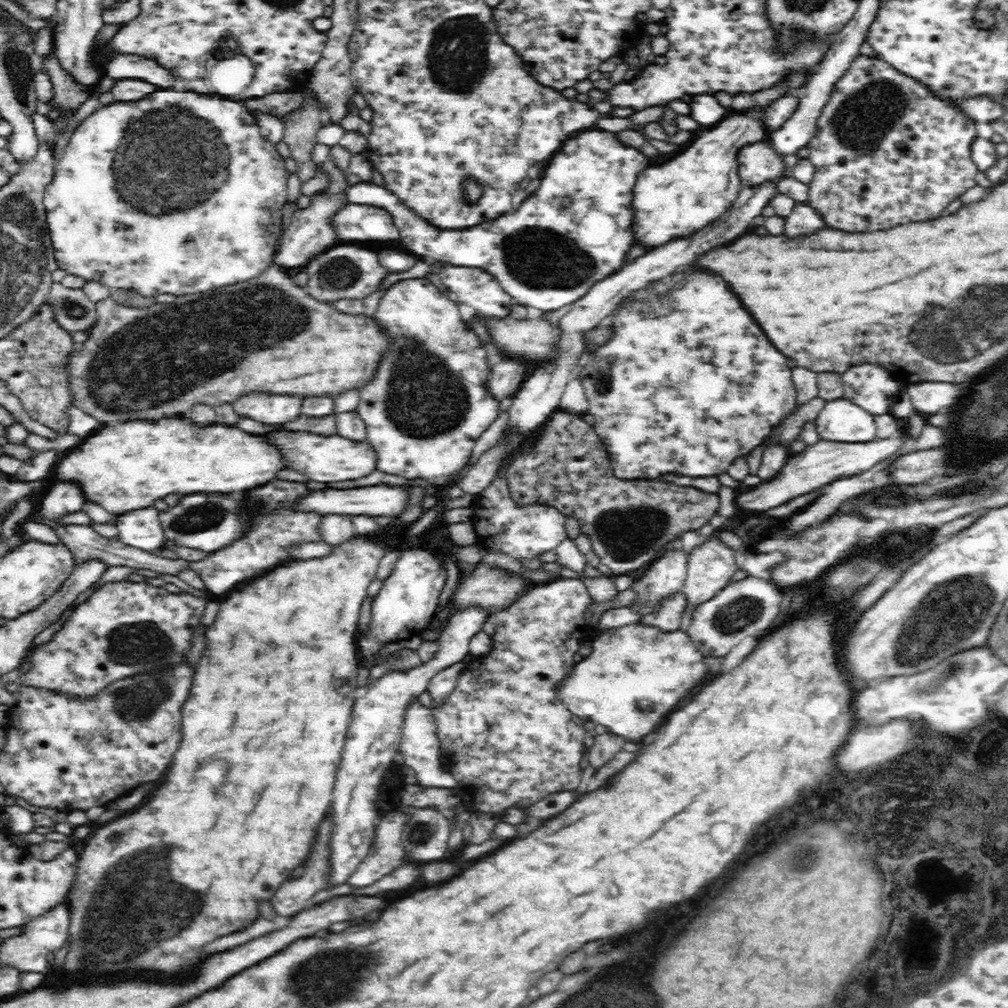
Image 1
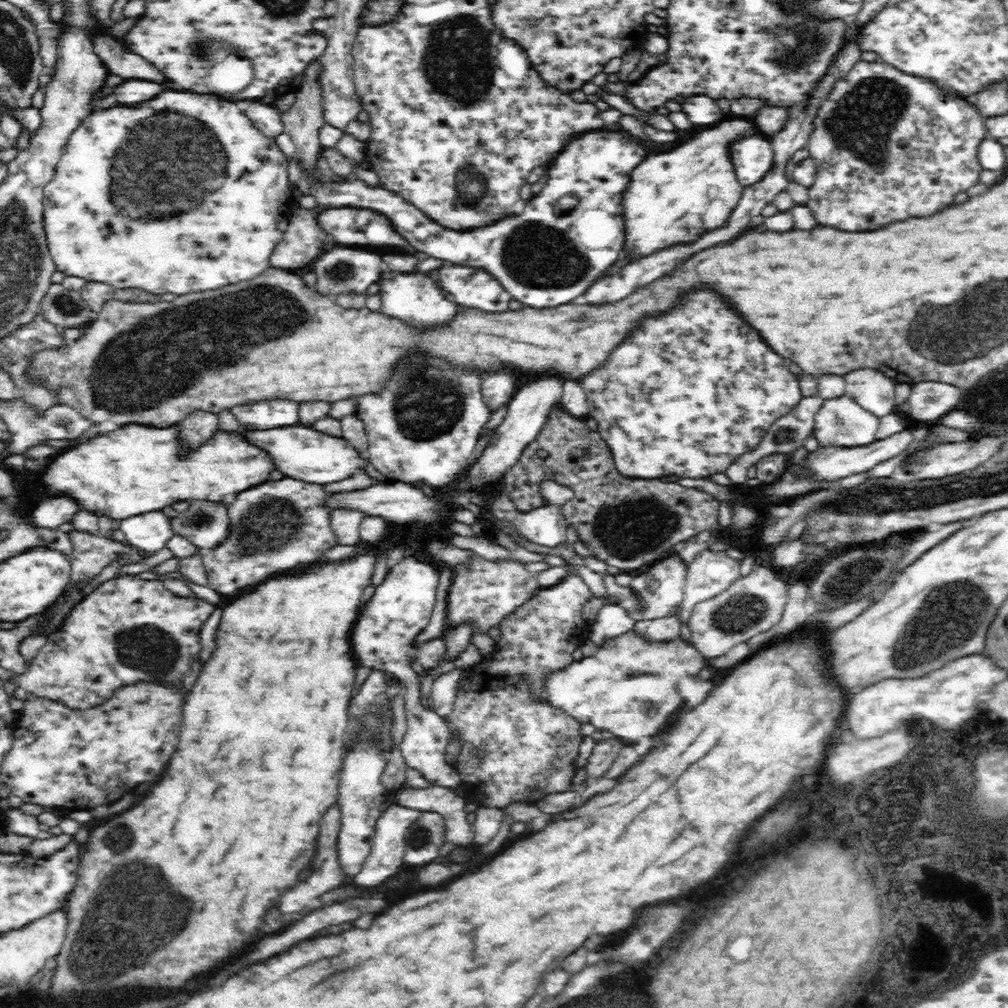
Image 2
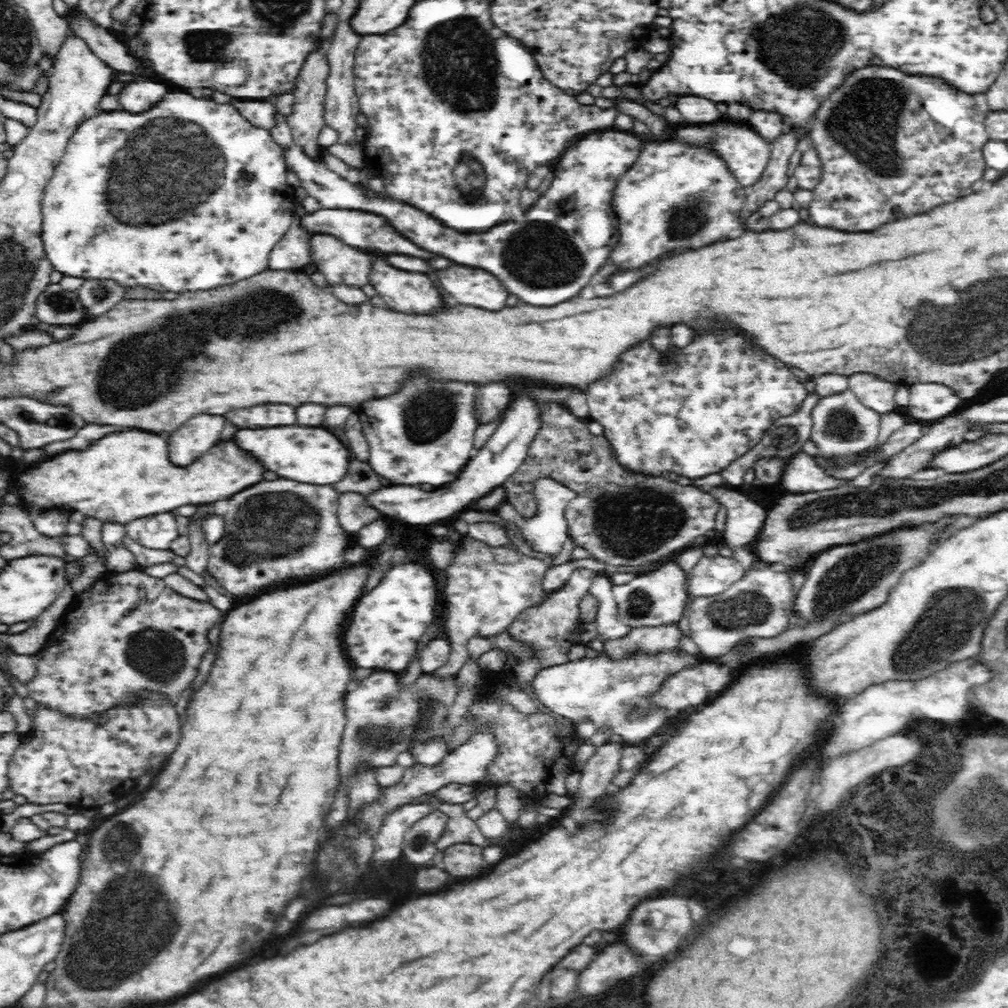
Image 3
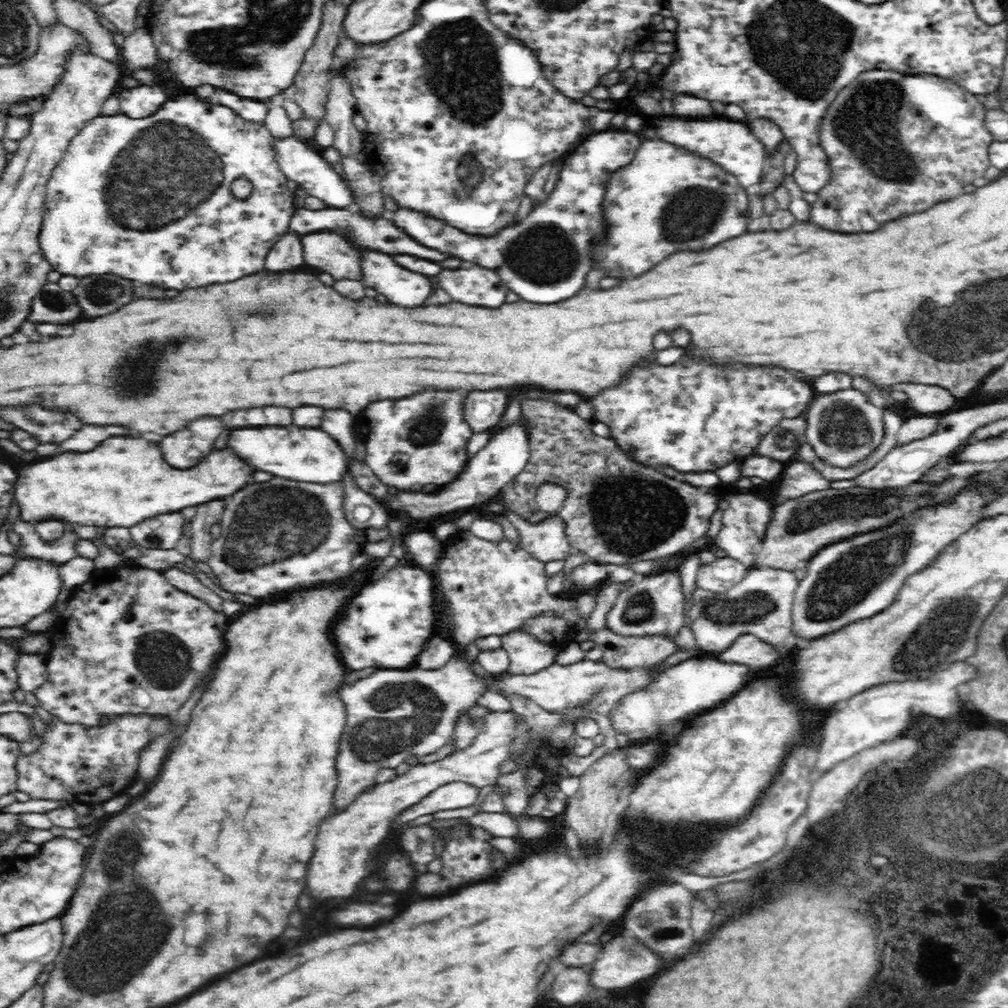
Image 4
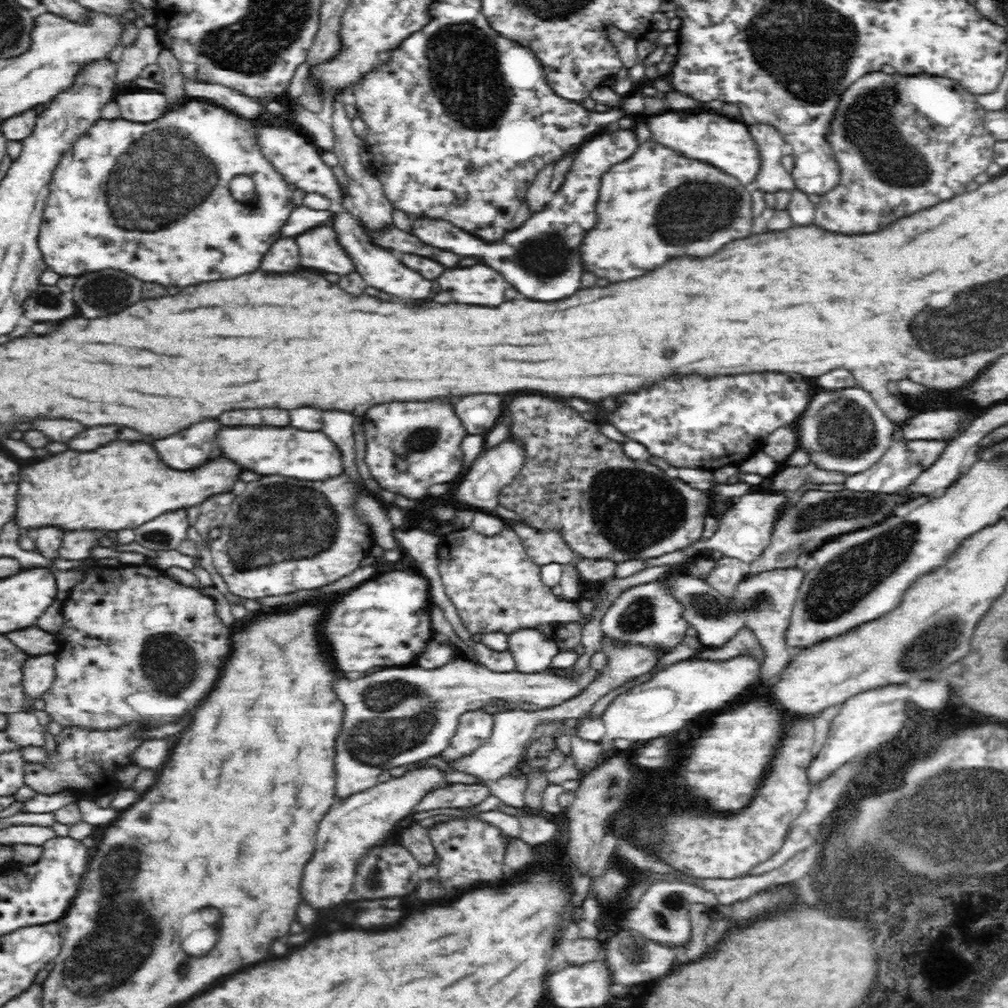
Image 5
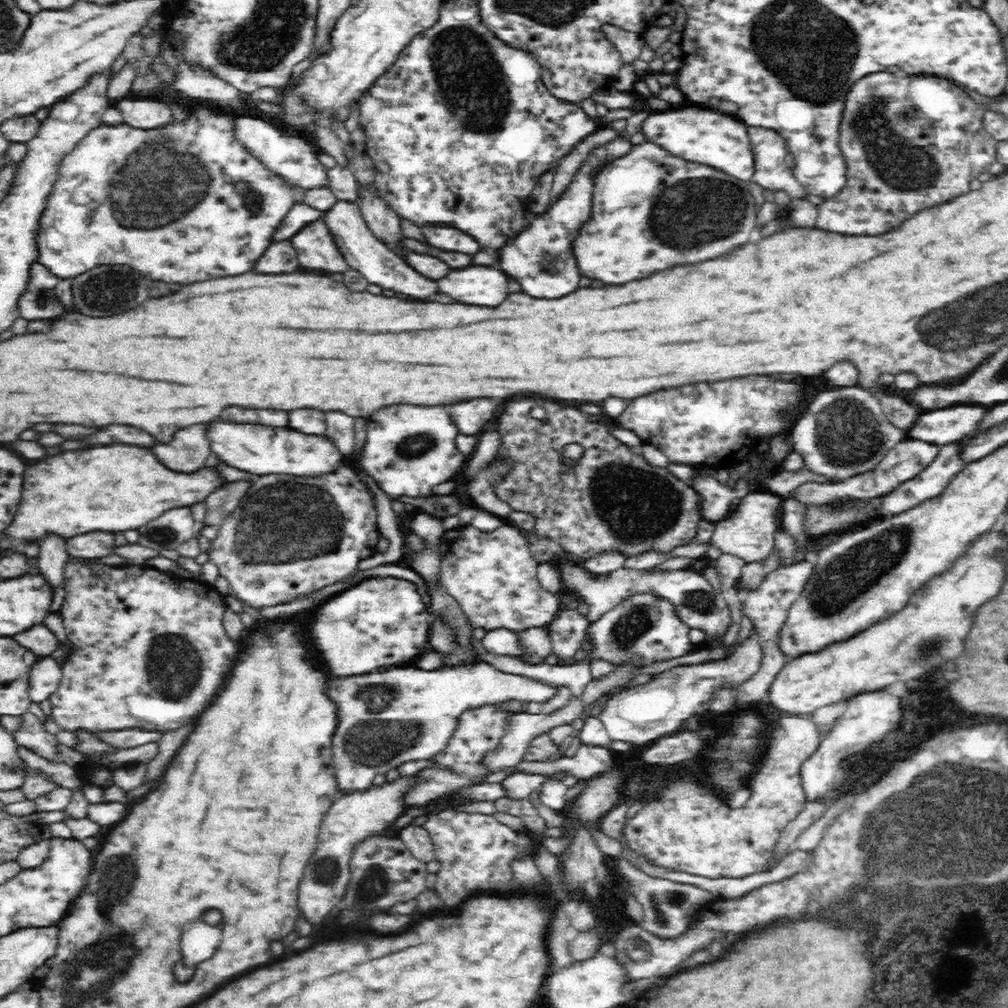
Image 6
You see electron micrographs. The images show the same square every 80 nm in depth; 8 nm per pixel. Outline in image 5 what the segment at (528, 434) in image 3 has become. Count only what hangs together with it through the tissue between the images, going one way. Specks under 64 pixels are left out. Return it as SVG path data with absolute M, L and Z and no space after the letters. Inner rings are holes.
M505 439L502 444L496 448L484 449L472 462L469 471L465 474L462 484L456 488L456 492L450 496L452 505L464 504L470 506L472 509L498 510L500 508L499 490L504 485L508 484L520 470L525 458L525 452L522 445L516 445Z

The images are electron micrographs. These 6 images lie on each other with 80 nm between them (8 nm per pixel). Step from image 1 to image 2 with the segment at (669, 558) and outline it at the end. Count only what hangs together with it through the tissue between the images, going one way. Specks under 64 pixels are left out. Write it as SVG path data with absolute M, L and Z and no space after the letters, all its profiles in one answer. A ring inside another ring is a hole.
M677 554L667 556L651 566L648 572L636 575L629 585L618 585L613 575L606 573L606 589L612 598L618 600L618 606L622 606L634 622L644 620L660 620L677 616L682 604L684 583L686 582L687 564Z

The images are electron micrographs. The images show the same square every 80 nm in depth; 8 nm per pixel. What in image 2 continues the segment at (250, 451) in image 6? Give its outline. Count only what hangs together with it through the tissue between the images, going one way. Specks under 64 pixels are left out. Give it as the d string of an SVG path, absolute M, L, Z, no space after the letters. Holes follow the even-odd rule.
M288 426L288 428L270 428L270 430L242 430L240 434L250 446L256 446L258 450L266 452L278 472L282 472L288 478L310 482L310 484L340 482L340 480L352 476L356 466L362 464L360 456L356 456L356 450L350 448L346 440L328 436L324 432L318 432L318 430L306 428L306 426Z

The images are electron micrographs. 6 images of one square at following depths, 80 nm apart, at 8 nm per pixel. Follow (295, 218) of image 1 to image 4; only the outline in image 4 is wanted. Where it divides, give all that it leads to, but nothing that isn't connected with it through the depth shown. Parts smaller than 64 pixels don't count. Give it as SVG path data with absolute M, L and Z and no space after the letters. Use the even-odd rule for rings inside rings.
M286 234L282 240L272 248L272 252L264 260L266 270L282 272L282 270L296 270L304 264L302 260L302 246L296 234Z

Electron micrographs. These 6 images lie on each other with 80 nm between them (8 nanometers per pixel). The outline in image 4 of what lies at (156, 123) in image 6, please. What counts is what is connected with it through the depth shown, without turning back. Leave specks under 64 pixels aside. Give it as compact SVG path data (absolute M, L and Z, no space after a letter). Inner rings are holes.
M140 86L140 88L126 90L122 94L117 92L116 97L120 102L120 112L128 118L138 120L156 114L170 96L166 96L166 92L162 92L156 86Z

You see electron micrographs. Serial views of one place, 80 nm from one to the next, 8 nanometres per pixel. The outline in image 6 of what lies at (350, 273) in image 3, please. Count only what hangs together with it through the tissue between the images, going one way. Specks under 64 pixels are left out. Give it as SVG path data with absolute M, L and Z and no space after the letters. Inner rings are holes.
M314 220L304 226L290 238L290 244L296 250L300 264L306 268L326 272L346 272L351 269L346 260L342 260L342 253L338 252L339 248L322 220Z

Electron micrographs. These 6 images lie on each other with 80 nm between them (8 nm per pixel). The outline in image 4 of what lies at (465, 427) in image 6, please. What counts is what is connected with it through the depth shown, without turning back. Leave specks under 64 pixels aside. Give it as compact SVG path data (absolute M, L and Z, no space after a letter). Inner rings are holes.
M500 390L470 392L462 404L465 423L474 434L497 429L505 410L506 394Z

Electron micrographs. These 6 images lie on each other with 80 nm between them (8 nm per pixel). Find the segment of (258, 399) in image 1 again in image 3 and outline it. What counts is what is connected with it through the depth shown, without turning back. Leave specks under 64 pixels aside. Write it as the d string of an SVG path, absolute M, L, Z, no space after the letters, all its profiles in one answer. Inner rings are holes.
M268 404L246 408L240 412L226 412L224 414L228 424L236 428L264 428L264 426L290 426L294 424L294 408L282 404Z

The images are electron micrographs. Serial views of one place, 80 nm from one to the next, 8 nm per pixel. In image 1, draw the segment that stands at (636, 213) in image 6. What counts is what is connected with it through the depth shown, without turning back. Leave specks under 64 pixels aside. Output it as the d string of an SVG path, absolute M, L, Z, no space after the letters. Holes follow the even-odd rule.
M756 106L748 110L744 116L750 118L736 114L722 120L718 126L704 130L686 148L670 154L670 158L652 160L638 172L630 201L634 243L652 249L672 240L690 238L728 212L744 188L736 174L738 149L752 141L768 139L768 131L761 121L763 108Z

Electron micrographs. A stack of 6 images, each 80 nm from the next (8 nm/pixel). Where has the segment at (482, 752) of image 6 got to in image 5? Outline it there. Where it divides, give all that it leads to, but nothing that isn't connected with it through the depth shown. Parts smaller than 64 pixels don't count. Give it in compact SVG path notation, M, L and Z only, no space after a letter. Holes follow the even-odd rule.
M482 708L461 715L448 748L445 748L439 756L446 763L460 762L468 758L472 752L484 746L486 740L490 740L494 732L494 720L495 714L490 714Z

